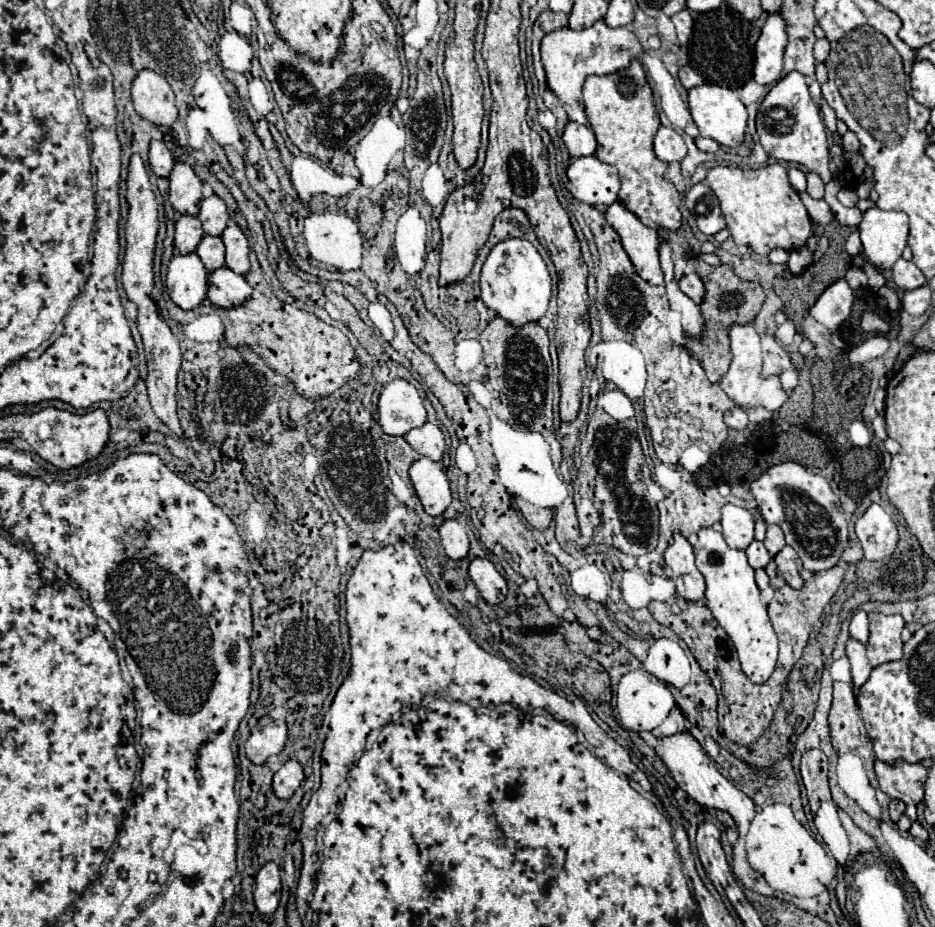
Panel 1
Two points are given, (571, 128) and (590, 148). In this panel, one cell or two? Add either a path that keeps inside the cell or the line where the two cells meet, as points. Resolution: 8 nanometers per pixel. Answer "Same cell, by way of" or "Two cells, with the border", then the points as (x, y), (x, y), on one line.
Same cell, by way of (579, 136)

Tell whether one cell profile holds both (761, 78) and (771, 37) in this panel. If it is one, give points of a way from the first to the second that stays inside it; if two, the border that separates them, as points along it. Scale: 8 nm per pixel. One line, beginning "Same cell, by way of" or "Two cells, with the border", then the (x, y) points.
Same cell, by way of (769, 58)

